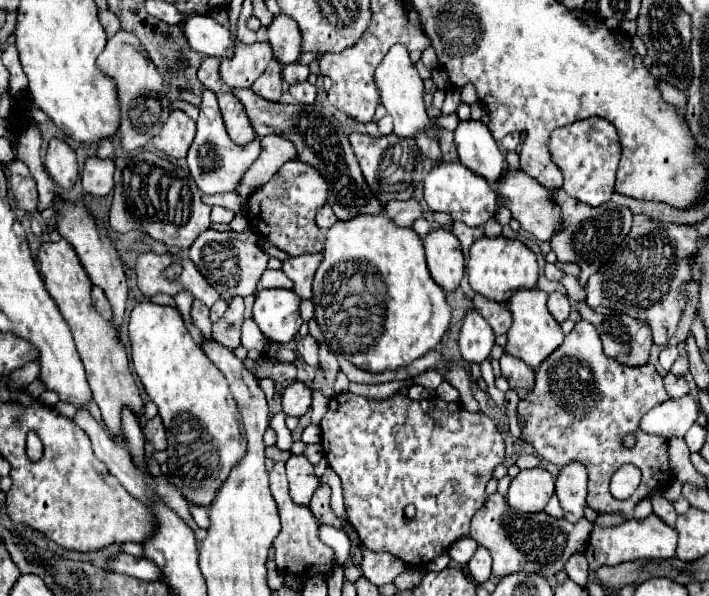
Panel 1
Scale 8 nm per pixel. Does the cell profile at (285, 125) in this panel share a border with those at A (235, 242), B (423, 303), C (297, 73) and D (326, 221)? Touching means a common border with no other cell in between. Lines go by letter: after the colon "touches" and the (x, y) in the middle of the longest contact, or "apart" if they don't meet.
A: apart
B: touches (359, 214)
C: apart
D: touches (332, 210)

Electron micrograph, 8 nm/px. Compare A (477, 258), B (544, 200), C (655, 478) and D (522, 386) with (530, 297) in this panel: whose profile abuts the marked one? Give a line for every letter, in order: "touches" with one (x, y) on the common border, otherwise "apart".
A: touches (519, 289)
B: apart
C: touches (550, 354)
D: touches (522, 360)

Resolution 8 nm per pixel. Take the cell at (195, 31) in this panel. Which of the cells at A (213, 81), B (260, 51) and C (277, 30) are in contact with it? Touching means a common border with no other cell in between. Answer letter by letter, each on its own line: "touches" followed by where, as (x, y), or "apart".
A: touches (212, 57)
B: touches (233, 50)
C: apart

